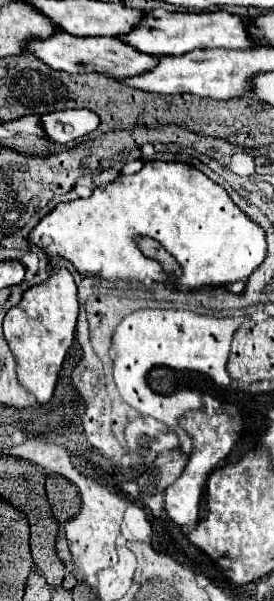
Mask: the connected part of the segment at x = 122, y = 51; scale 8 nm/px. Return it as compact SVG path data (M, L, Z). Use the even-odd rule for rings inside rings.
M59 31L55 37L47 41L31 41L31 43L33 45L29 45L29 53L39 57L51 69L65 71L65 73L103 73L113 79L129 79L129 77L149 73L159 65L157 55L141 53L129 43L121 39L111 39L111 37L75 37L71 33Z

